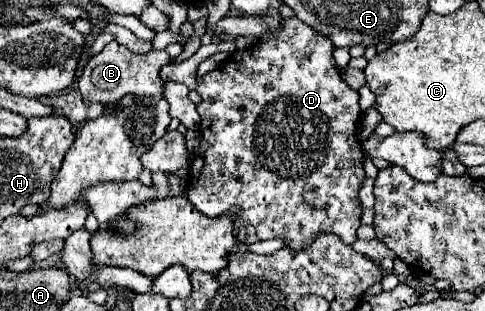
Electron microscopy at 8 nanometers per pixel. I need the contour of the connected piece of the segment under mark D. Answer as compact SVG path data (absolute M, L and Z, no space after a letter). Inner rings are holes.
M287 18L281 20L281 28L277 28L275 38L269 38L265 42L257 42L245 50L237 50L231 60L203 76L201 82L197 82L197 92L203 98L203 102L197 106L197 112L201 116L201 148L199 152L193 154L193 162L189 168L189 186L187 186L187 198L189 202L205 216L209 218L219 218L223 214L231 214L235 220L235 238L237 242L243 244L253 244L259 240L269 240L269 238L283 238L287 248L293 252L305 250L319 234L335 234L339 236L345 244L353 244L357 240L357 228L361 226L361 204L359 204L359 188L365 178L363 170L363 156L361 156L361 144L357 138L357 126L361 120L361 108L359 108L359 92L353 90L339 74L335 68L335 58L333 58L335 46L333 42L315 32L313 28L307 28L301 20Z

